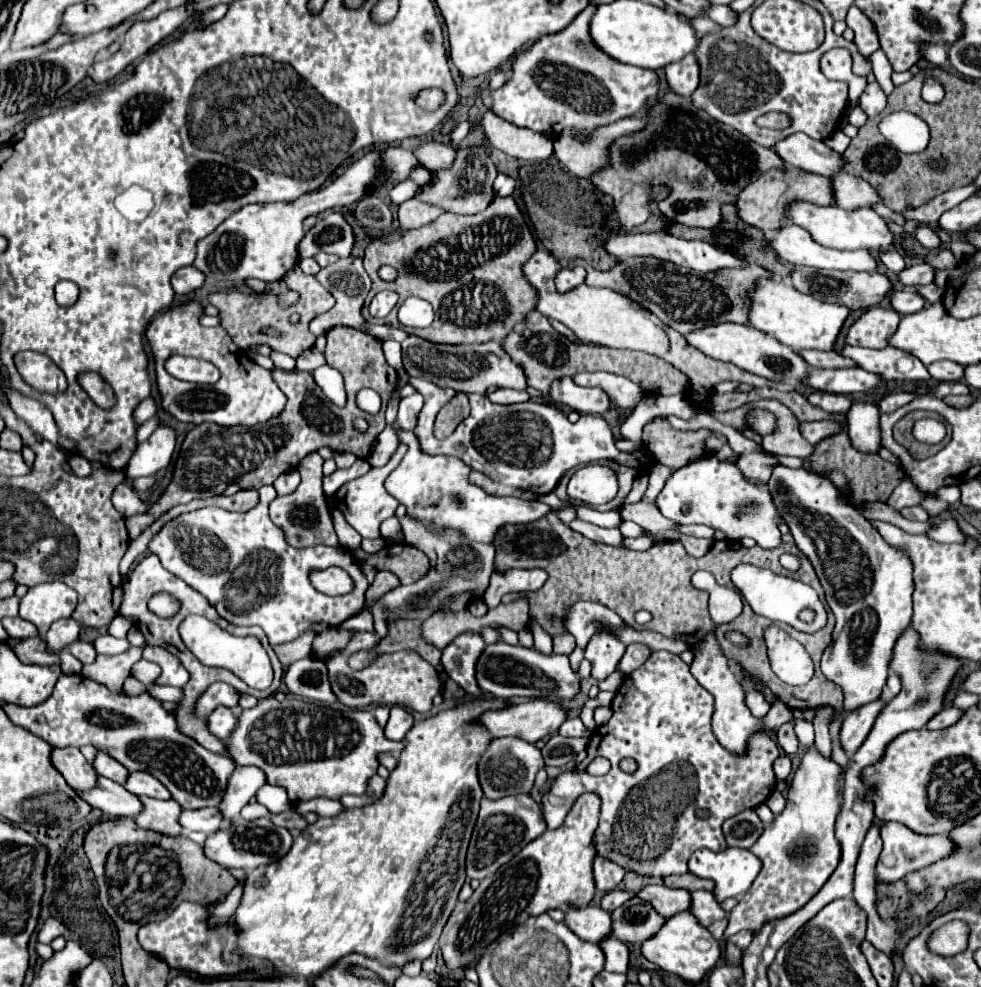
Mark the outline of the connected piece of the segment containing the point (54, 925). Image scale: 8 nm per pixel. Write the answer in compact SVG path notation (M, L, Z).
M48 919L38 933L38 941L40 943L52 943L52 939L60 937L62 933L64 933L64 923L58 919Z

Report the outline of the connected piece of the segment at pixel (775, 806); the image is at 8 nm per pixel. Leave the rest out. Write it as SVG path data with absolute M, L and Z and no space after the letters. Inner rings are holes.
M772 793L772 795L768 797L766 805L772 809L772 813L774 813L774 815L778 815L778 813L784 809L786 799L784 799L784 795L782 795L782 793Z

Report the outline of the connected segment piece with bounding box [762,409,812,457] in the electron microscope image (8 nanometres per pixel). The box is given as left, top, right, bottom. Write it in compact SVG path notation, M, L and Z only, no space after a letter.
M786 409L784 415L776 415L776 427L772 433L762 435L764 449L776 455L792 455L792 457L806 457L812 453L812 445L806 443L798 431L798 421Z

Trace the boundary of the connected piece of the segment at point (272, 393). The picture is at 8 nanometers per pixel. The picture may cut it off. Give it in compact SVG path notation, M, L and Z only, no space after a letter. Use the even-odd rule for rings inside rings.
M188 303L174 309L168 309L156 315L148 329L146 339L152 347L156 361L156 377L158 389L162 395L162 407L184 423L218 423L222 427L252 427L258 423L266 423L272 417L278 417L286 407L286 395L274 383L270 371L254 363L246 351L238 349L228 333L222 327L204 327L198 323L198 313L202 305ZM190 307L190 309L182 309ZM172 355L190 355L190 357L206 357L206 361L214 363L220 369L220 381L214 385L198 385L188 381L178 381L172 375L166 375L164 363Z

